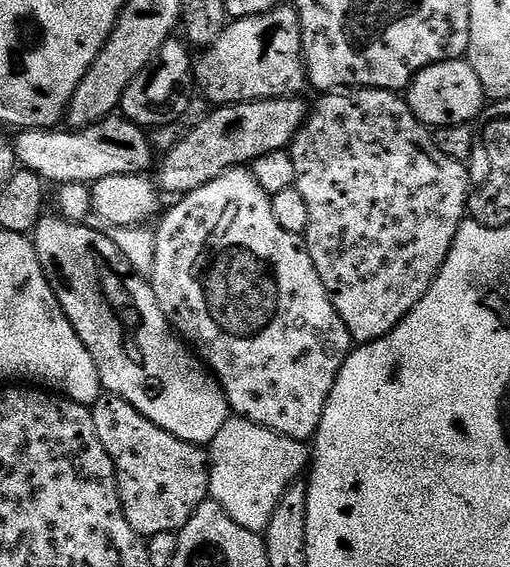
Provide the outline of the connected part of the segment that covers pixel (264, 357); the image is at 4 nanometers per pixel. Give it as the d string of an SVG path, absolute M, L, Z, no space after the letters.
M248 167L228 169L222 175L218 175L218 179L183 194L177 201L180 202L168 214L165 212L159 218L160 226L155 226L154 229L156 246L150 284L158 299L158 307L162 307L172 328L189 346L198 350L204 364L218 378L220 386L224 388L228 408L235 416L247 417L254 424L273 429L283 437L293 437L295 441L307 442L315 438L322 423L322 411L326 411L326 399L330 399L330 391L338 379L338 371L342 363L346 363L349 353L354 348L354 342L350 331L346 331L346 323L342 323L338 311L334 311L334 303L330 303L330 295L326 287L322 287L322 279L318 279L314 259L310 259L304 238L290 235L290 231L286 231L278 223L278 219L274 219L272 198L266 191L262 191L262 187L258 187L258 179L254 179L252 170Z

